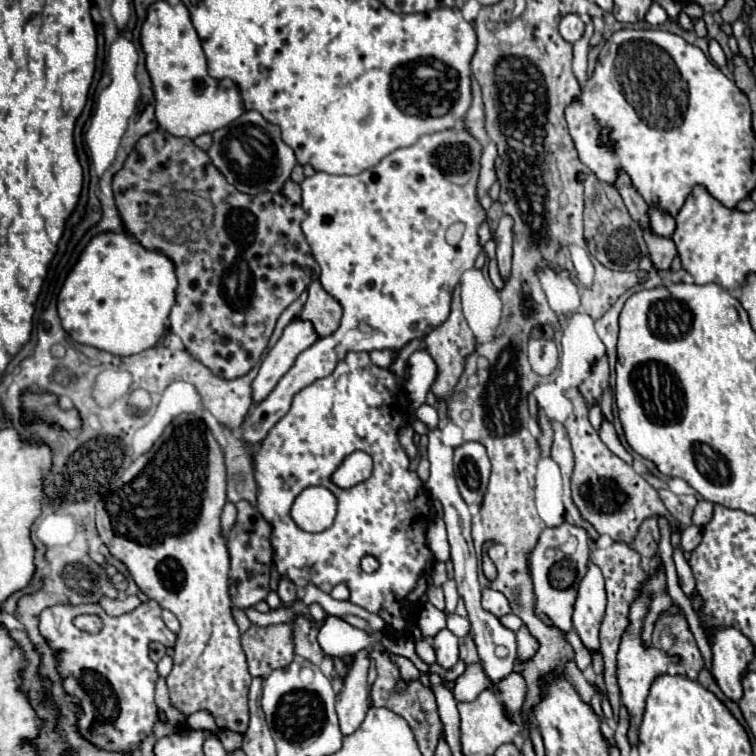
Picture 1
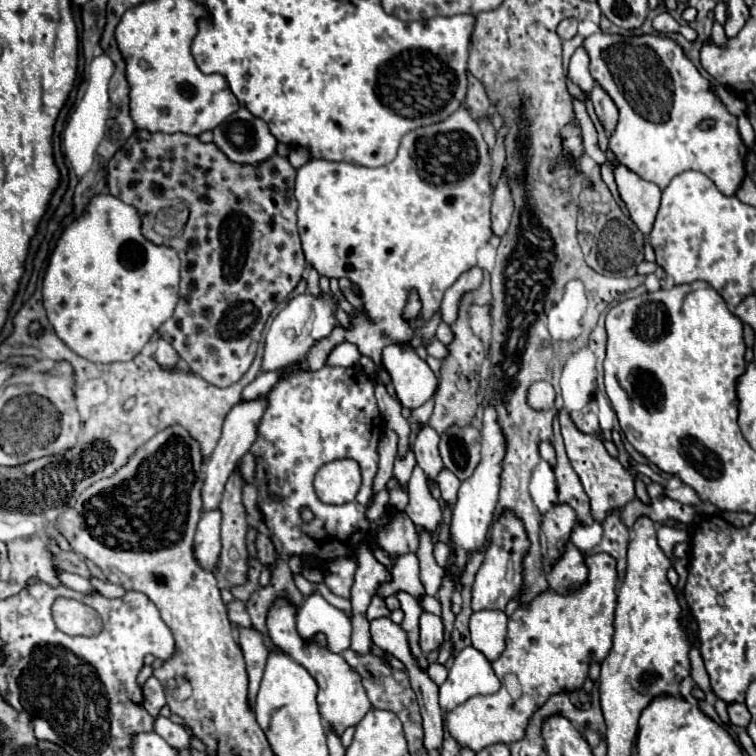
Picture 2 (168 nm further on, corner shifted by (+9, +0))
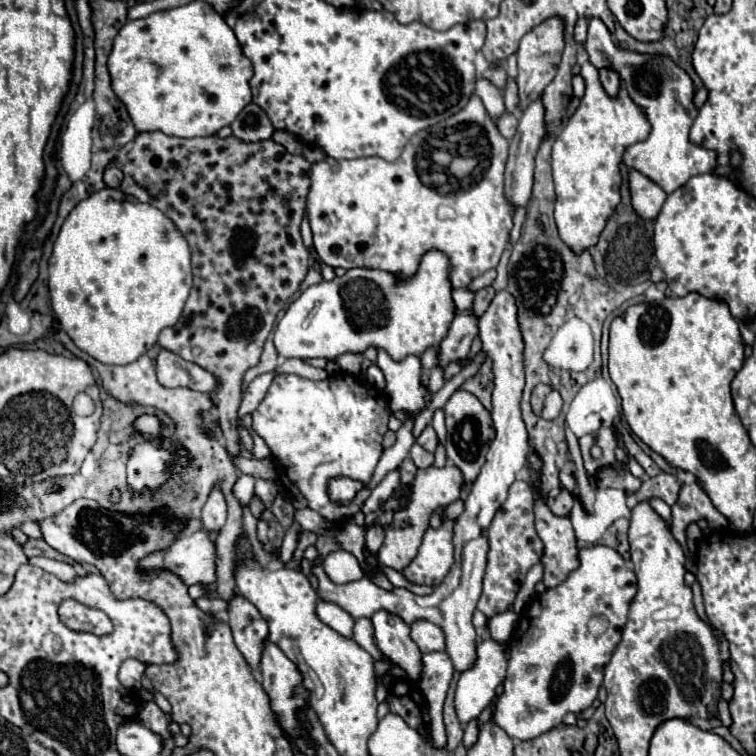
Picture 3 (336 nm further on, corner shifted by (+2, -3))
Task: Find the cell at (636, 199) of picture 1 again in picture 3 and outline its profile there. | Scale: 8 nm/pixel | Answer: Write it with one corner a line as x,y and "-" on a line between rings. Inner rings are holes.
602,68
600,70
600,82
604,86
604,90
610,94
610,96
616,96
618,94
618,88
620,88
620,74
612,68

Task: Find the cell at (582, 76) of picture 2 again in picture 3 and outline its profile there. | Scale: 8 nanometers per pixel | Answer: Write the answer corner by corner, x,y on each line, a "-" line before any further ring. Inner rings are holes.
590,62
582,64
580,74
586,80
586,94
580,108
556,136
552,148
552,176
556,186
554,220
562,242
574,254
596,246
600,232
620,204
622,154
628,146
646,140
650,134
646,110
632,102
624,86
620,86
620,98
610,98
598,80
598,70

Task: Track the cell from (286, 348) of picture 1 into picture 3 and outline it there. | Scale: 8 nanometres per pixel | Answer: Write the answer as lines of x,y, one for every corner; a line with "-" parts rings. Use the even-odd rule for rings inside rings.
440,250
424,252
414,278
400,280
390,272
376,268
350,268
344,276
334,276
330,282
320,282
306,288
286,310
274,330
274,346
286,358
338,358
342,354
364,354
368,348
382,348
394,360
406,356
422,356
428,348
440,346
450,322
454,320
454,300
450,282
450,258
-
408,304
418,304
418,310
408,310

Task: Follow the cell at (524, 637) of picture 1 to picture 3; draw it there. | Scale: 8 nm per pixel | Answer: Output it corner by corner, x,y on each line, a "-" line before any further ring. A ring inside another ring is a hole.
592,546
592,548
580,548
578,550
578,562
580,566
568,574
568,578
556,586
546,590
544,594
536,596
526,612
518,620
518,628
508,640
510,648
510,660
508,660
508,676
504,684
504,694
498,698
494,706
494,718
496,724
506,730
510,738
518,740
530,740
540,736
542,732
548,732
562,724
562,718
568,712
580,714
598,696
604,666
608,664
612,650
618,646
622,638
622,628
628,618
628,608
632,598
636,596
636,574
632,566
614,550
608,546
-
594,616
604,616
604,624
600,624
600,630
590,634
588,622
-
534,708
538,712
538,724
518,720
526,714
526,710

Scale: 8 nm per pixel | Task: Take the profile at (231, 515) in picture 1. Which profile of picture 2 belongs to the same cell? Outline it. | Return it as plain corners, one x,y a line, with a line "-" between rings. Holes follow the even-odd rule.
205,511
195,533
195,555
197,561
207,569
215,569
219,551
221,551
221,537
219,537
219,527
221,527
221,511

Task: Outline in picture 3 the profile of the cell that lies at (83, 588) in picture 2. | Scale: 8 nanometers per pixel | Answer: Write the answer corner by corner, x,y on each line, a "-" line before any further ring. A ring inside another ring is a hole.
32,556
28,558
28,564
32,566
38,566
50,574
56,574
58,578
64,578
68,582
68,578
74,578
76,576
76,570
66,564
66,562
58,562
58,560
52,560
52,558
44,558
44,556

